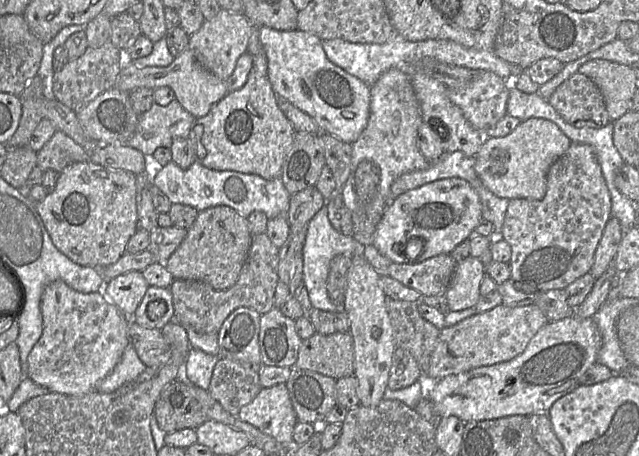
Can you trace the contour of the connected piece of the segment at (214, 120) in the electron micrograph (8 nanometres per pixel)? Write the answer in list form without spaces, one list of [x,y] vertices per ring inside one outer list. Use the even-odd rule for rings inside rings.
[[[251,26],[247,52],[252,57],[252,68],[247,82],[240,89],[228,92],[206,116],[197,118],[188,139],[193,145],[196,161],[203,166],[218,171],[254,174],[269,180],[281,178],[282,166],[296,131],[280,110],[278,97],[269,82],[260,27]]]

